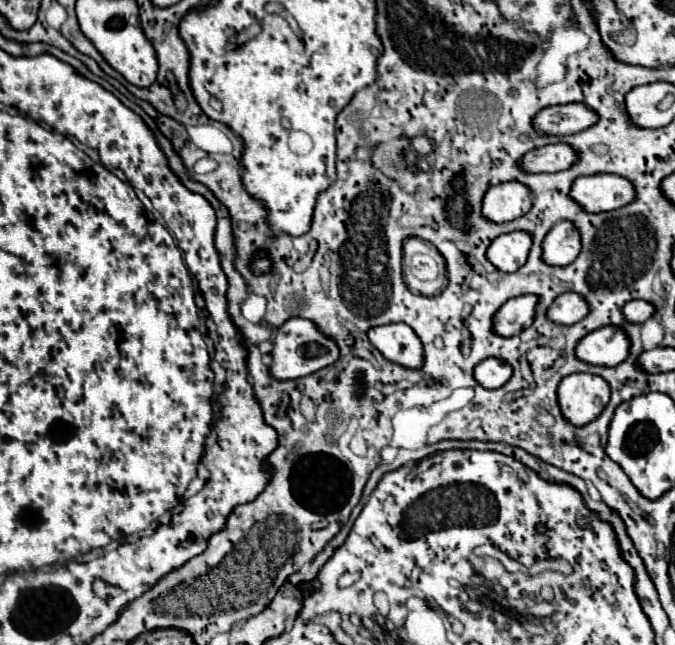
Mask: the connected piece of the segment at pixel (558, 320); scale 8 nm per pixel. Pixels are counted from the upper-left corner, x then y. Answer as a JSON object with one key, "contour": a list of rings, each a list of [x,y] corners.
{"contour":[[[564,293],[548,307],[546,317],[556,325],[574,325],[588,315],[588,305],[578,293]]]}

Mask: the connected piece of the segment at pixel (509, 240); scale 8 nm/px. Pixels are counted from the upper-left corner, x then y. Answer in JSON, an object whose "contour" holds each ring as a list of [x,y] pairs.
{"contour":[[[524,231],[506,233],[496,237],[496,241],[492,241],[486,257],[502,273],[514,273],[526,263],[530,247],[532,247],[532,237],[528,233]]]}

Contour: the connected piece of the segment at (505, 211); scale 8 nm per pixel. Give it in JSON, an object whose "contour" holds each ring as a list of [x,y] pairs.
{"contour":[[[518,181],[500,183],[492,189],[488,189],[488,193],[484,195],[484,201],[482,201],[484,219],[496,221],[496,223],[514,221],[514,219],[522,217],[524,213],[528,213],[530,207],[532,207],[532,195]]]}

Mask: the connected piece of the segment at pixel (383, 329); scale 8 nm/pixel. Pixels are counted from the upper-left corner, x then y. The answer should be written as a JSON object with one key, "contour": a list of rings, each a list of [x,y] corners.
{"contour":[[[388,323],[368,329],[370,343],[390,361],[418,369],[422,365],[422,343],[404,323]]]}

